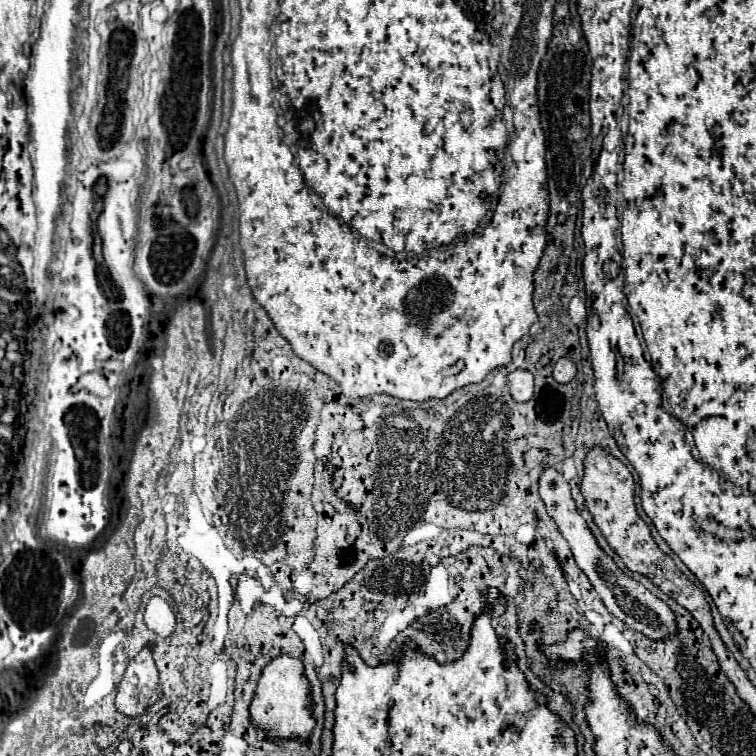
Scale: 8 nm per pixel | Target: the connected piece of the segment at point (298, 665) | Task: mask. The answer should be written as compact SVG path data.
M289 655L273 659L259 679L255 699L251 703L251 719L255 727L261 727L269 737L299 737L307 739L315 727L315 719L309 711L309 683L303 675L303 663Z

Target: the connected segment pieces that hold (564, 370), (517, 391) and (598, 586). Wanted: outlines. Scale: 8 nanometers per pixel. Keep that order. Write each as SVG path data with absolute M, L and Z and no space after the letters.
M561 357L561 359L555 363L555 367L553 367L553 377L555 377L555 381L559 381L559 383L569 383L569 381L575 377L575 373L577 373L577 367L575 367L575 363L573 363L571 359L567 359L567 357Z
M523 369L509 373L509 389L515 401L519 403L529 401L533 397L533 375Z
M547 467L539 479L539 493L541 493L541 499L545 501L549 517L557 523L561 535L569 543L569 549L573 553L577 567L589 577L593 589L597 591L597 595L605 603L607 611L611 615L615 615L617 619L621 619L629 629L635 629L653 641L667 641L669 637L675 637L679 631L677 631L675 615L669 609L669 605L665 601L657 599L639 581L635 581L633 577L619 571L615 561L599 547L595 535L587 527L585 519L581 517L581 513L579 513L579 509L571 497L571 489L569 489L569 483L565 481L565 477L559 471Z

